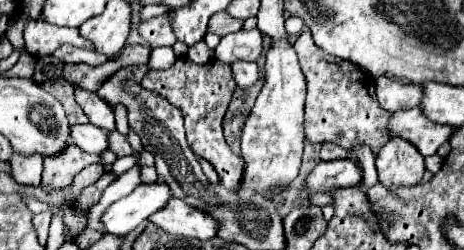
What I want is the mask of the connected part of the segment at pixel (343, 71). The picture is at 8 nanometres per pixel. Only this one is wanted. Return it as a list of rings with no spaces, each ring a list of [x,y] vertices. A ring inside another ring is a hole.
[[[305,30],[297,36],[295,40],[295,50],[299,56],[299,64],[301,70],[307,78],[307,102],[305,102],[305,136],[311,142],[333,142],[339,144],[347,150],[351,150],[351,146],[355,144],[369,144],[371,150],[377,154],[379,148],[387,142],[387,122],[391,118],[391,114],[387,110],[383,110],[377,102],[375,96],[375,78],[371,74],[367,74],[365,70],[359,70],[359,66],[351,66],[351,62],[343,62],[341,58],[331,58],[331,54],[323,52],[319,46],[315,46],[311,32]]]

